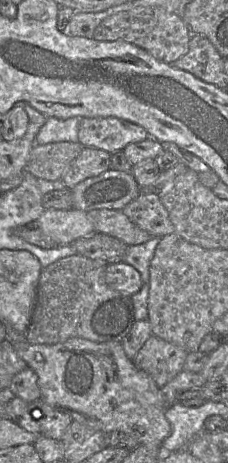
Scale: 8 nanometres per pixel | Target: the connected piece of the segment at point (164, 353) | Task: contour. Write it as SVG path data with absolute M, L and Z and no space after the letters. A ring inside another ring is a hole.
M151 335L132 361L162 388L183 371L187 355L184 349Z

